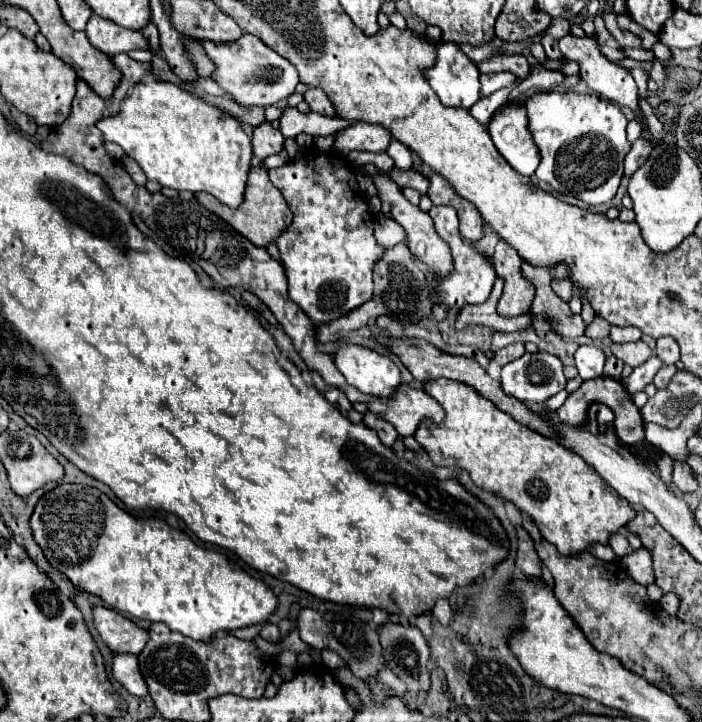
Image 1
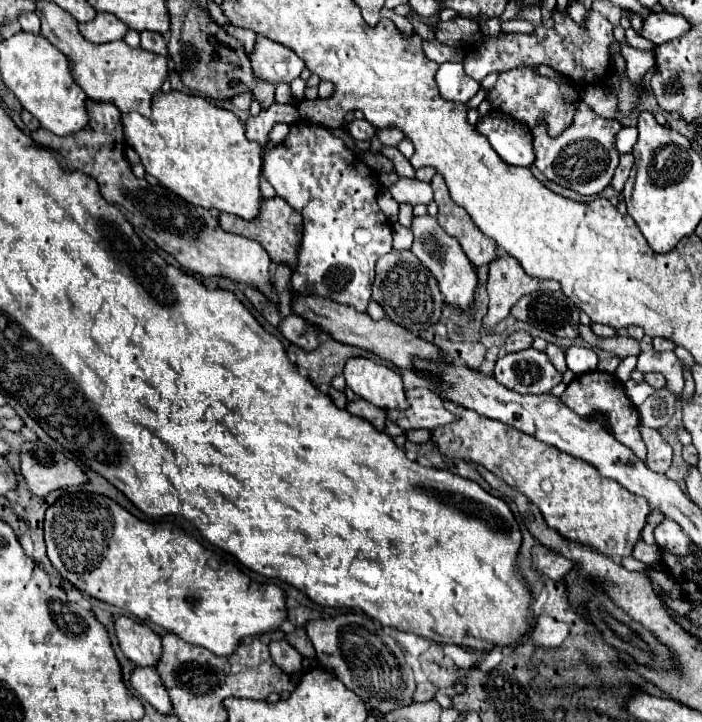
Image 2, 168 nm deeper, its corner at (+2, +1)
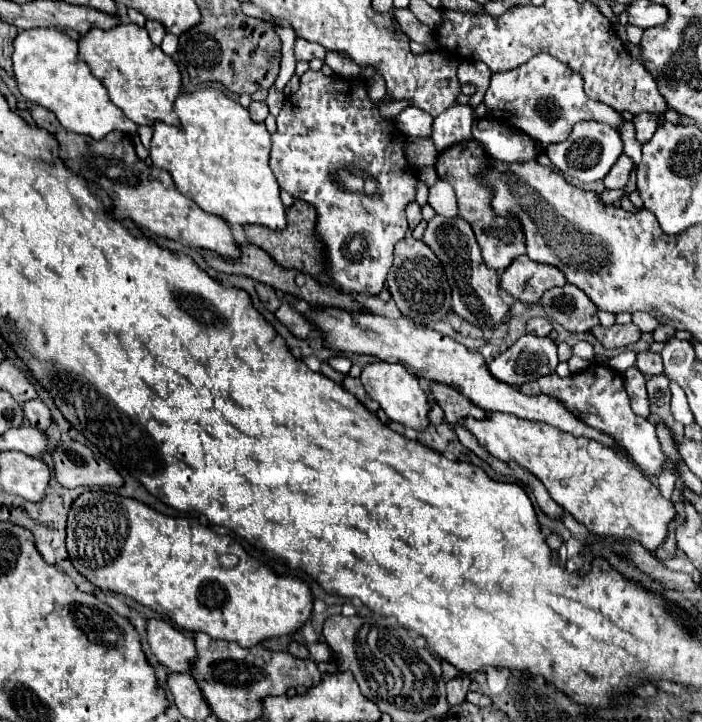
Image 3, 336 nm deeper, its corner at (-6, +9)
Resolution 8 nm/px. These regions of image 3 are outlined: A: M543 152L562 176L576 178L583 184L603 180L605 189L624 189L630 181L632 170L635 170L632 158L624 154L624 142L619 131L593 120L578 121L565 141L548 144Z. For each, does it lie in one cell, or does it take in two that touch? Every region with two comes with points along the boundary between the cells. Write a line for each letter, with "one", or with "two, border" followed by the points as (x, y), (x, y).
A: two, border (623, 153), (609, 169), (603, 180)

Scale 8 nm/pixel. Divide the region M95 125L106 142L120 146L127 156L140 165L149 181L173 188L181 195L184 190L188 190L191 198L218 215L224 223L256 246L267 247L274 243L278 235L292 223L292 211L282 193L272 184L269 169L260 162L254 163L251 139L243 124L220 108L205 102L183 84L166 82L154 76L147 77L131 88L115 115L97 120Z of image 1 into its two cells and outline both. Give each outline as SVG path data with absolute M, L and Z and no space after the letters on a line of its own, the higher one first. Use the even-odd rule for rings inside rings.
M147 77L131 88L115 115L97 120L95 125L106 142L120 146L127 156L140 165L149 181L173 188L181 195L184 190L188 190L188 195L208 193L229 208L241 206L247 175L251 164L254 164L253 148L246 128L237 118L205 102L183 84Z
M260 162L250 166L241 206L229 208L208 193L193 193L191 198L197 200L201 206L205 206L210 212L218 215L224 220L224 223L230 225L236 232L242 234L244 238L247 238L256 246L267 247L268 244L274 243L278 239L278 235L292 223L292 211L288 208L282 193L272 184L269 169L264 168Z

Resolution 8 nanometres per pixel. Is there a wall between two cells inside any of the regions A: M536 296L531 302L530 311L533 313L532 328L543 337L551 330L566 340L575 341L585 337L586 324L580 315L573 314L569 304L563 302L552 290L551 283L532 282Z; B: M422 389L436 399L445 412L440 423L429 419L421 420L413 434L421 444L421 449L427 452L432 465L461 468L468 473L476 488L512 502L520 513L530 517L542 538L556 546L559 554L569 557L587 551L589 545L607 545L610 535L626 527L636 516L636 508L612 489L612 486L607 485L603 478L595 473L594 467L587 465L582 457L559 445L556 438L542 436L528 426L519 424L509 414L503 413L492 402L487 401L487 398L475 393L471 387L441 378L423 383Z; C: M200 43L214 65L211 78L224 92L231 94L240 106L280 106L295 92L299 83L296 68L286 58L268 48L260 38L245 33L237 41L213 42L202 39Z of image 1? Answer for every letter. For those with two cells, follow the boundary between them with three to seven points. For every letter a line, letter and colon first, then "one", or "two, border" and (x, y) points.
A: one
B: one
C: one

